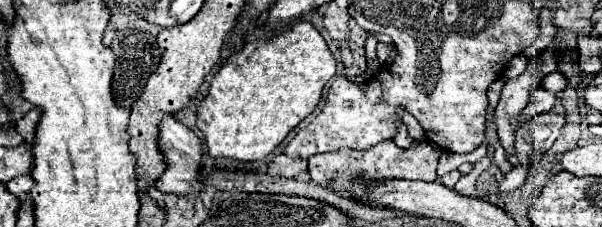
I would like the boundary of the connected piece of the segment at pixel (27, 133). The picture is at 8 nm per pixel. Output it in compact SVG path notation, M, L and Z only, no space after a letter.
M34 108L34 110L30 110L22 120L18 120L18 122L16 122L16 132L18 132L18 134L22 134L22 138L24 138L28 144L32 144L32 142L34 142L38 120L40 120L40 112Z

